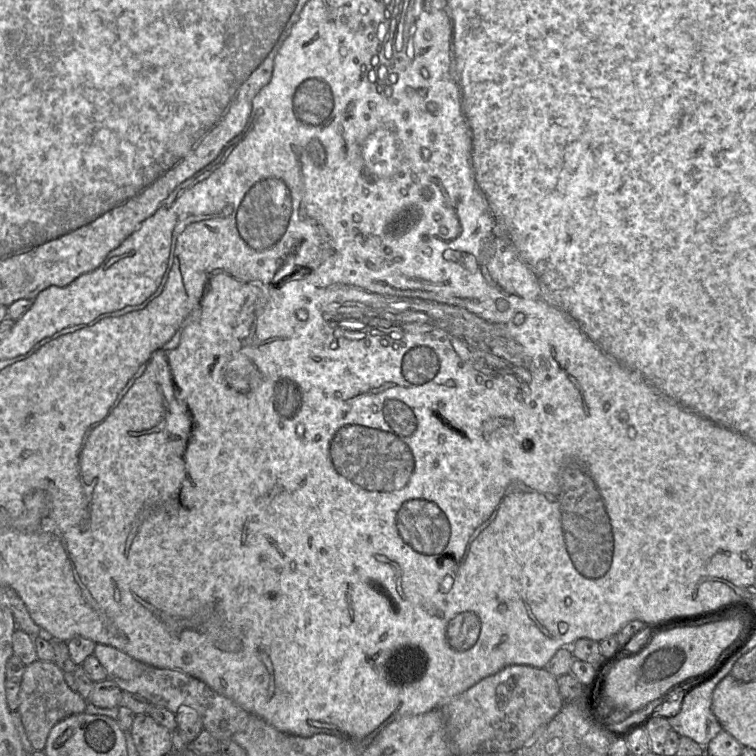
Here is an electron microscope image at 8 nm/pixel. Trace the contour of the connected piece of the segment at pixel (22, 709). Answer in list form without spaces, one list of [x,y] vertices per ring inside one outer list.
[[[37,659],[25,666],[17,711],[34,750],[44,752],[46,740],[52,727],[71,715],[83,713],[86,704],[86,699],[69,688],[64,679],[64,672],[53,661]]]

